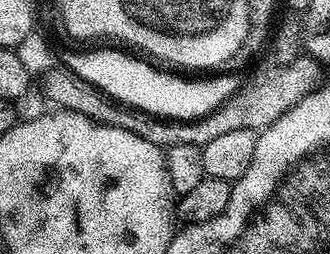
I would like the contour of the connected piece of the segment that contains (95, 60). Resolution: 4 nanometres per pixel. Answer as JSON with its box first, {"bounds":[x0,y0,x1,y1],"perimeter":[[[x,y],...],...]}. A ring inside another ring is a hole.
{"bounds":[66,46,242,120],"perimeter":[[[116,46],[104,47],[108,48],[96,48],[93,52],[70,53],[66,60],[66,67],[74,74],[78,74],[78,78],[86,78],[86,82],[90,82],[107,96],[111,96],[113,100],[155,116],[170,120],[197,120],[199,116],[218,110],[222,102],[229,100],[242,87],[242,80],[239,80],[236,77],[239,75],[232,70],[204,74],[201,75],[204,76],[201,80],[187,80],[184,77],[187,75],[165,70],[131,51],[121,50]],[[163,70],[168,72],[163,72]],[[175,74],[180,76],[175,76]]]}

